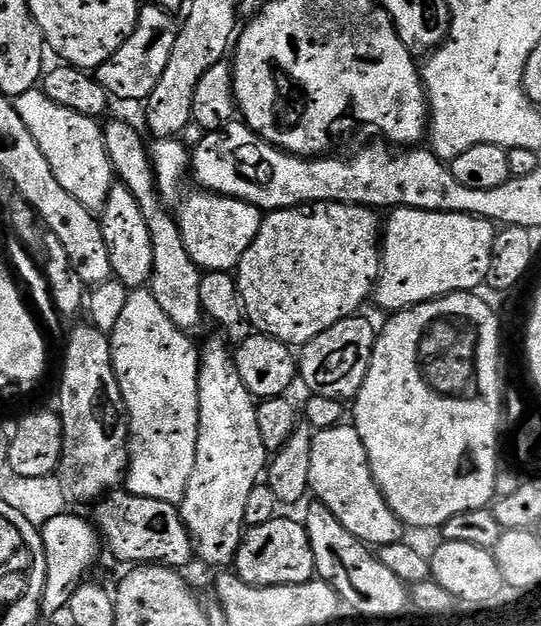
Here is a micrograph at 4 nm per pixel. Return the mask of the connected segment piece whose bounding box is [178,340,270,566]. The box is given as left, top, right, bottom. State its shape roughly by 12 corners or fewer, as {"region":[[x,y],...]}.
{"region":[[231,351],[200,357],[194,552],[228,566],[270,463]]}

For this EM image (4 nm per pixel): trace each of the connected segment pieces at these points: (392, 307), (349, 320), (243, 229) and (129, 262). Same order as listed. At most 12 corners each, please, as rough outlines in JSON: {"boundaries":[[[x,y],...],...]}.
{"boundaries":[[[394,208],[374,300],[385,313],[487,281],[497,234]],[[347,316],[298,352],[313,396],[362,390],[377,325]],[[207,190],[174,208],[204,272],[232,272],[261,209]],[[113,183],[99,221],[113,277],[143,289],[154,242],[138,198]]]}

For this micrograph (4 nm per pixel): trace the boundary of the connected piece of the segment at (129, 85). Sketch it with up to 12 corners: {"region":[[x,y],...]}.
{"region":[[141,7],[134,34],[94,77],[109,97],[147,101],[180,33]]}

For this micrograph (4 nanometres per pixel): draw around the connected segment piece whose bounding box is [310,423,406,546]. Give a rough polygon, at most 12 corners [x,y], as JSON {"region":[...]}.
{"region":[[355,427],[321,428],[310,492],[364,544],[404,540]]}

